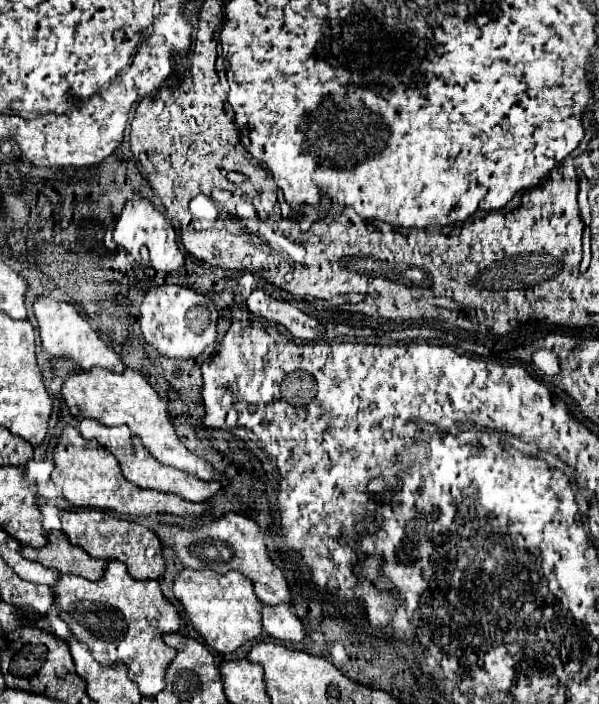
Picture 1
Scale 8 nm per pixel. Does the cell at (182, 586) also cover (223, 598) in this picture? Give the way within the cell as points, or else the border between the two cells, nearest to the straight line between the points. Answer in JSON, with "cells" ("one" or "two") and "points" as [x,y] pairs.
{"cells":"one","points":[[204,591]]}

